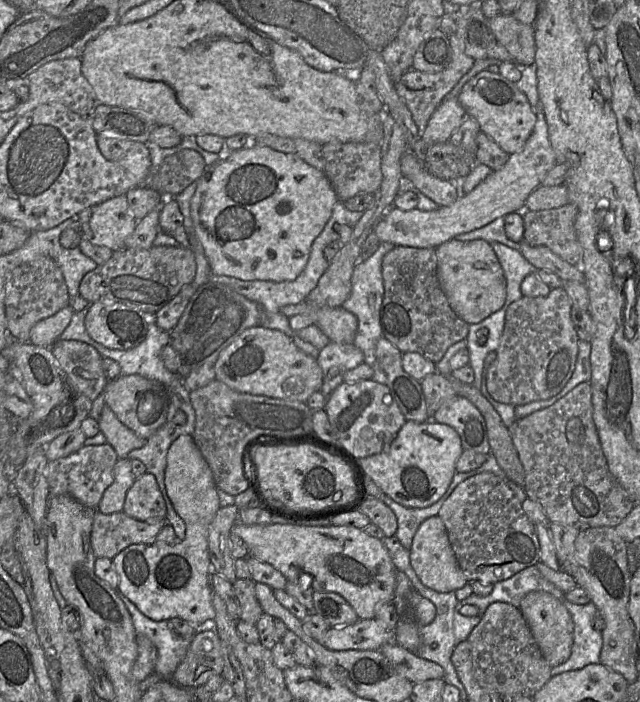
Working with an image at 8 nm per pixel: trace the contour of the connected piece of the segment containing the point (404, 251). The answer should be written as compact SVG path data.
M395 246L382 260L384 298L380 311L383 336L402 353L416 352L433 363L439 362L447 349L468 336L469 324L452 310L443 292L437 274L437 257L434 248Z

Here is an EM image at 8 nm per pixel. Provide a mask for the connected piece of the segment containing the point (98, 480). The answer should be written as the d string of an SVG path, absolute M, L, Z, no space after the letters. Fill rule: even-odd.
M108 444L83 446L67 457L48 461L44 476L49 486L49 499L54 496L67 494L81 504L96 509L104 491L113 482L113 469L118 457Z

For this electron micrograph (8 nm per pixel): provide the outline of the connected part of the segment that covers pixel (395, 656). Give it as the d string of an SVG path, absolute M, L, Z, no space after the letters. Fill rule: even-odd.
M395 642L383 645L379 651L401 676L414 685L431 679L444 678L444 669L439 664L420 658Z

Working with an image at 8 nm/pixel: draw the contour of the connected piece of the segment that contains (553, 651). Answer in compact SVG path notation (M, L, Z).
M532 591L522 598L519 609L548 665L552 668L567 661L573 644L574 624L563 601L548 592Z

